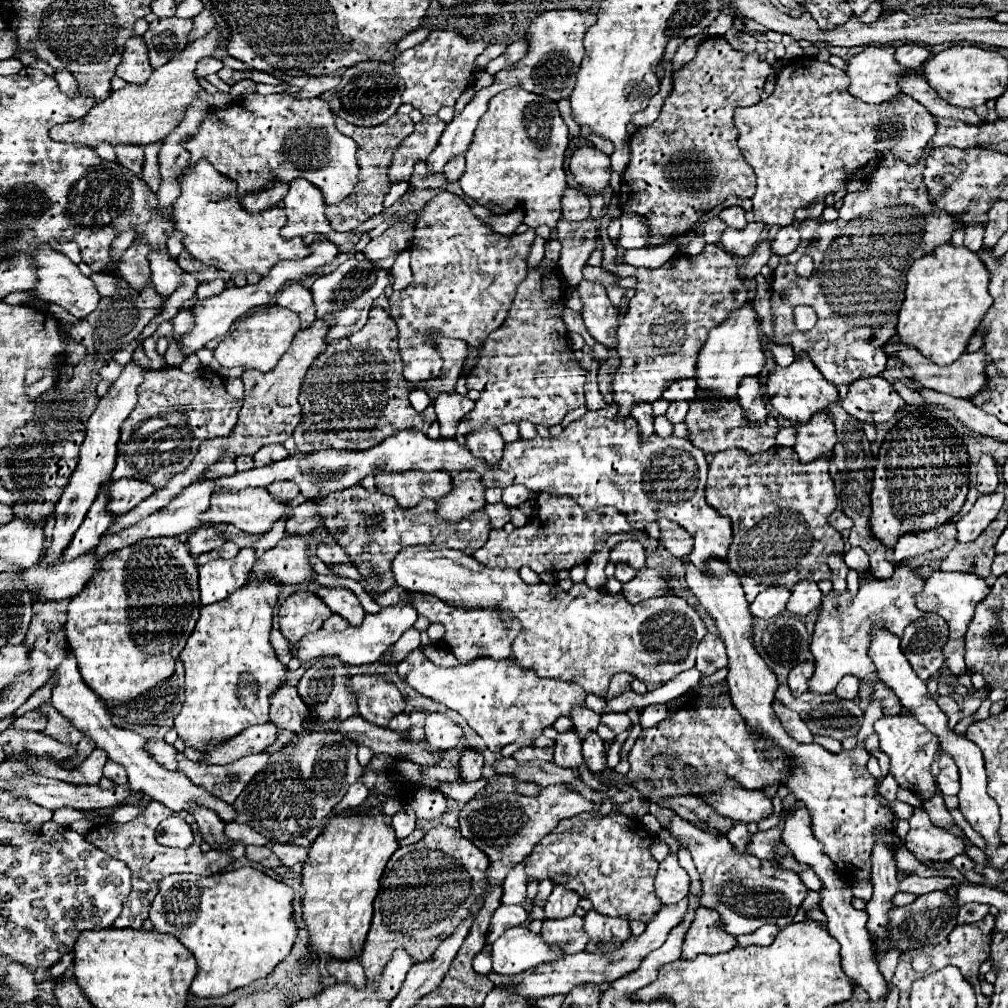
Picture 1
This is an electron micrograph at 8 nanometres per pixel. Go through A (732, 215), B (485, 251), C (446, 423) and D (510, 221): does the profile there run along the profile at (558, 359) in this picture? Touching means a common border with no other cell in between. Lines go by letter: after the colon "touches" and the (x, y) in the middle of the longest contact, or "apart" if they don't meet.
A: apart
B: touches (508, 310)
C: touches (462, 418)
D: apart

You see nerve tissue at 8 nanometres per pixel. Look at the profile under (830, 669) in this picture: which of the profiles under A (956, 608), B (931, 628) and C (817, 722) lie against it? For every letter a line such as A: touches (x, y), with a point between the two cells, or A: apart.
A: touches (916, 594)
B: touches (911, 622)
C: touches (819, 694)

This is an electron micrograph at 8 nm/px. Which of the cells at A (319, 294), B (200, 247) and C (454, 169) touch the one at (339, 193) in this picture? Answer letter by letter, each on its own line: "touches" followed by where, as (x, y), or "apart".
A: apart
B: touches (219, 172)
C: apart

